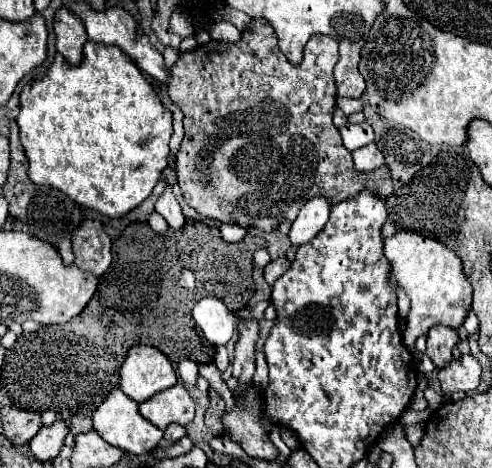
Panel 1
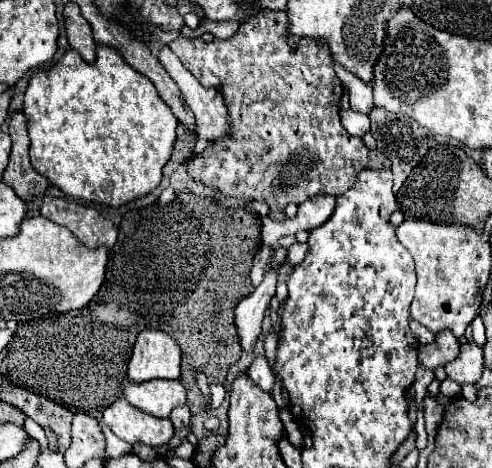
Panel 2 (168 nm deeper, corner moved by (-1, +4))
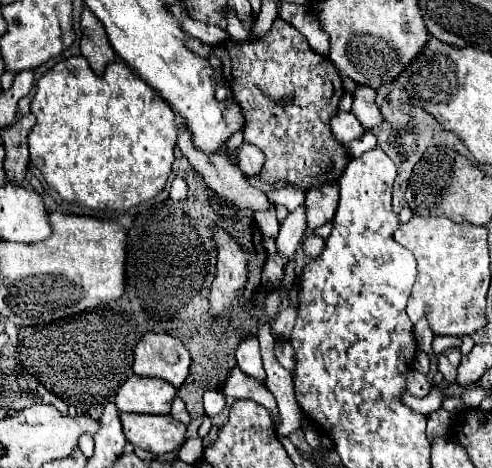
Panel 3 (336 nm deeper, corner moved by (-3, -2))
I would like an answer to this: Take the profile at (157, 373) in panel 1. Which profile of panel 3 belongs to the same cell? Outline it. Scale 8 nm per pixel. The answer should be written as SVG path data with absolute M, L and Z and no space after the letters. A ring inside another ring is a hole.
M146 332L134 350L132 368L138 376L156 376L180 388L190 374L190 354L178 338Z

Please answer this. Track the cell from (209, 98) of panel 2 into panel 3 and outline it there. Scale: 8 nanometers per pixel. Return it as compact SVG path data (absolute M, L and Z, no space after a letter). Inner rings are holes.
M242 144L238 150L238 166L246 172L246 176L258 176L264 166L264 154L252 144Z

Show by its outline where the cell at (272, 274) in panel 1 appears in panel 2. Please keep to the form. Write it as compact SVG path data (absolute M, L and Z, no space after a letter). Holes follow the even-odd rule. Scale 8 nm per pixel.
M292 244L290 248L288 248L288 252L286 252L286 260L284 260L284 264L288 264L290 268L294 268L294 266L298 266L302 260L304 260L304 256L306 256L306 250L308 250L308 246L306 244Z

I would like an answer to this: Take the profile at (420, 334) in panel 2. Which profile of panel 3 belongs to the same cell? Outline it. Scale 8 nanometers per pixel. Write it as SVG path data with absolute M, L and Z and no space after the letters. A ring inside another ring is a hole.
M434 336L432 348L436 354L443 352L446 349L456 349L460 351L462 345L462 337L452 336Z

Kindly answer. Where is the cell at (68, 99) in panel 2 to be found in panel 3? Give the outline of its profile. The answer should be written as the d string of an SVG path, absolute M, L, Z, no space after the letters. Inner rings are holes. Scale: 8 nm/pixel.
M88 8L82 10L80 26L82 56L58 62L36 82L36 94L30 102L30 110L38 122L28 136L30 160L42 172L48 186L54 188L66 202L92 210L128 210L162 192L174 162L178 134L176 114L154 88L150 88L136 72L132 72L132 68L120 60L112 62L116 52L108 44L102 22Z

